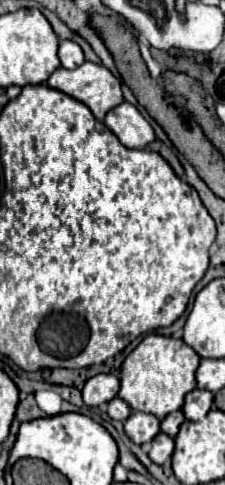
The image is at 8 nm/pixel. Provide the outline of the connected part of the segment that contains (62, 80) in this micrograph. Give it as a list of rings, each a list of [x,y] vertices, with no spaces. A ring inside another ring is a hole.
[[[86,61],[72,71],[60,67],[50,75],[48,85],[88,105],[98,121],[104,121],[108,109],[124,103],[120,79],[98,63]]]

